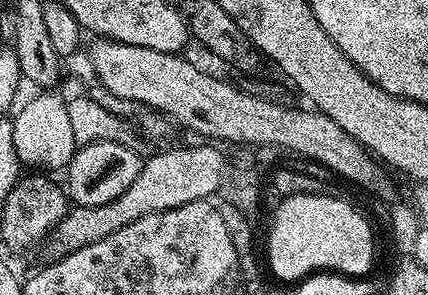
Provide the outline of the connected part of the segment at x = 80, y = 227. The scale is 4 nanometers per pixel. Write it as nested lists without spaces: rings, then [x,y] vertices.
[[[218,146],[187,147],[184,151],[159,151],[142,160],[137,181],[121,193],[111,203],[100,207],[72,206],[67,214],[59,220],[54,232],[52,256],[62,257],[81,249],[85,245],[93,245],[93,241],[101,241],[109,237],[109,233],[117,233],[125,225],[145,217],[149,213],[161,213],[165,209],[177,209],[181,205],[189,205],[198,199],[210,200],[215,190],[222,188],[225,176],[229,171],[229,163],[223,160]]]

